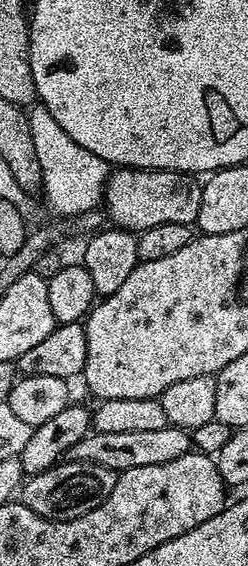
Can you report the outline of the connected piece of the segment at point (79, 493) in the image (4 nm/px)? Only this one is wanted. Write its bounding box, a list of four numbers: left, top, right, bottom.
[18,461,117,521]

